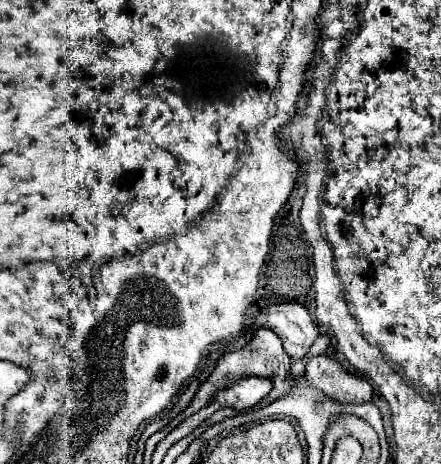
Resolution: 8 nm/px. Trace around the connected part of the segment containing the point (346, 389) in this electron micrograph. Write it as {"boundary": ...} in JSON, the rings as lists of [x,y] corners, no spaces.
{"boundary":[[[326,355],[308,359],[304,379],[310,387],[320,389],[328,399],[338,403],[362,405],[372,399],[372,385],[366,379],[350,375],[336,359]]]}

